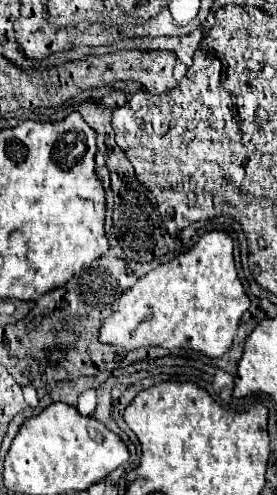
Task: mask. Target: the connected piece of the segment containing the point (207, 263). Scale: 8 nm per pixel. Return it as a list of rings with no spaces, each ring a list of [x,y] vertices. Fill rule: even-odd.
[[[207,232],[199,242],[185,254],[177,256],[167,264],[159,264],[155,270],[145,274],[133,288],[125,290],[119,298],[119,308],[103,322],[99,330],[99,340],[105,344],[121,346],[125,350],[135,350],[143,346],[161,346],[161,348],[191,348],[203,352],[211,358],[223,356],[233,336],[241,324],[241,316],[249,308],[249,296],[241,286],[237,268],[233,262],[233,240],[227,232]]]

